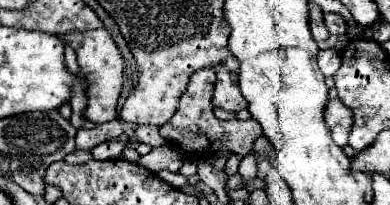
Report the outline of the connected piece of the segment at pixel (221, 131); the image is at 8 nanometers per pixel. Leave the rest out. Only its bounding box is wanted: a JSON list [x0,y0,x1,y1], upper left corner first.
[160,68,262,158]

